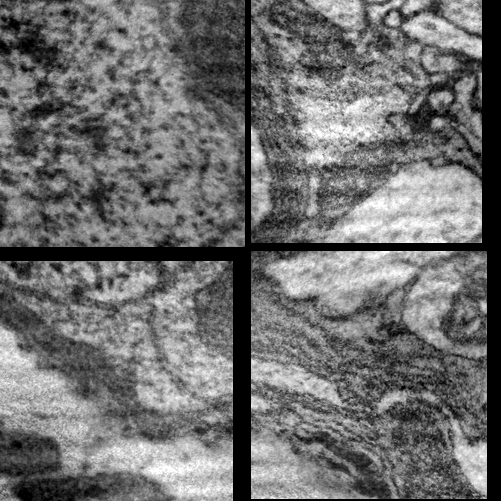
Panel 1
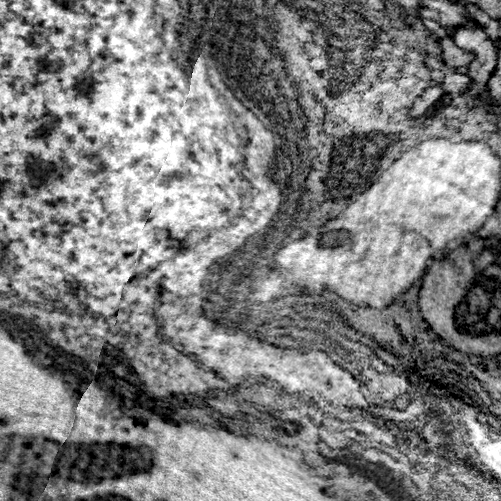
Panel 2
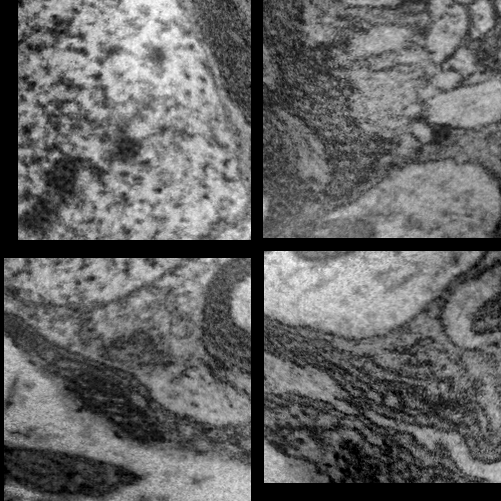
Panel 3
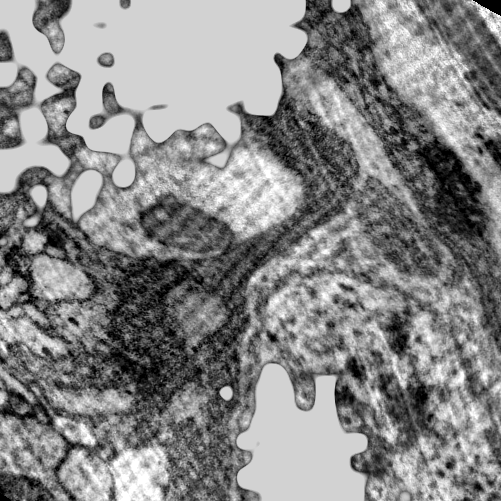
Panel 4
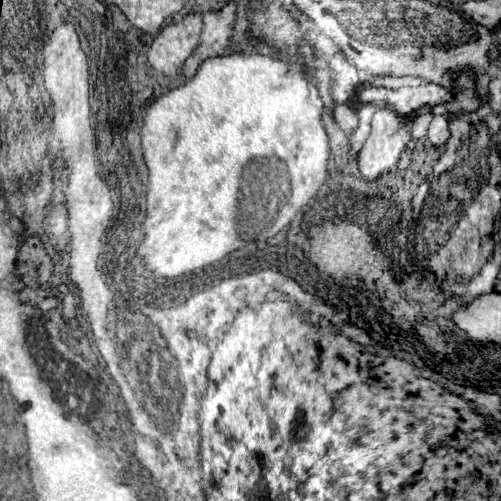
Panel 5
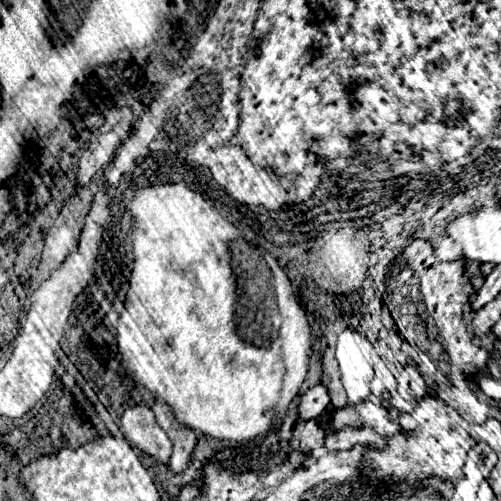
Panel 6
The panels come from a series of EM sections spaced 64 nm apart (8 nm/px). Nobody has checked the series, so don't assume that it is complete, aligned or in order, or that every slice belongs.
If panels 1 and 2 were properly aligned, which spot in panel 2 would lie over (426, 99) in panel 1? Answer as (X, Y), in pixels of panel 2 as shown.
(451, 82)

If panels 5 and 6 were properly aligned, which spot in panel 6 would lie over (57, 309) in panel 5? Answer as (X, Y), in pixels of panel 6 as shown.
(95, 139)

